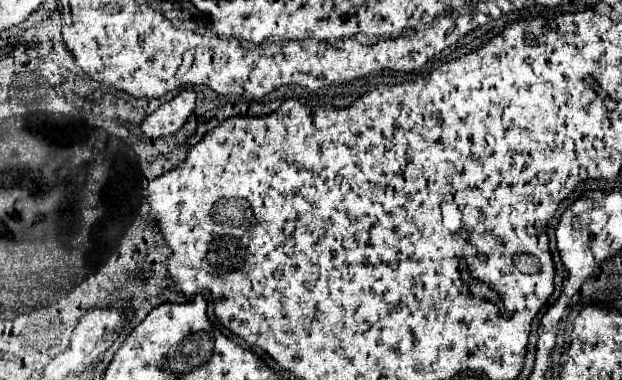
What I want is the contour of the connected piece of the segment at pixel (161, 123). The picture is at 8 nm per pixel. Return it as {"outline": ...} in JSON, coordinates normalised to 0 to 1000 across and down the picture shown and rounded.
{"outline":[[[293,237],[286,253],[280,253],[273,268],[264,268],[225,326],[228,353],[235,353],[238,363],[260,363],[286,347],[309,300],[312,268],[315,268],[312,237]]]}

